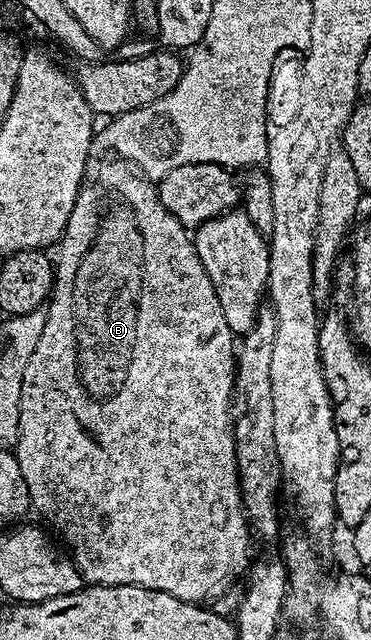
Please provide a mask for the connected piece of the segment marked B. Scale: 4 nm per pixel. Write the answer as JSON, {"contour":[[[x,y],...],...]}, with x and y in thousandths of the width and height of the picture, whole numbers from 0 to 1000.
{"contour":[[[307,245],[299,255],[275,255],[235,272],[210,294],[156,389],[146,453],[121,481],[119,520],[108,520],[108,533],[97,533],[97,545],[59,580],[54,608],[43,709],[89,797],[102,797],[167,834],[164,847],[189,853],[186,866],[235,913],[385,917],[453,927],[501,942],[542,938],[553,923],[571,922],[639,886],[660,888],[677,872],[679,825],[652,792],[652,766],[642,763],[631,664],[620,658],[636,525],[615,514],[615,502],[604,502],[604,483],[593,483],[571,439],[561,439],[561,427],[539,414],[515,363],[442,327],[426,313],[423,291],[326,247]]]}

